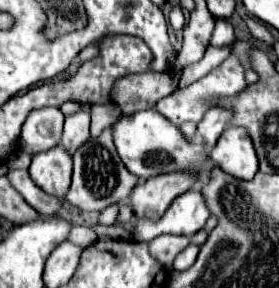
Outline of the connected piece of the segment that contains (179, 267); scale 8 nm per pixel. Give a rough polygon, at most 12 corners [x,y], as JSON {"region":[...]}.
{"region":[[190,245],[190,253],[178,253],[174,259],[174,271],[186,271],[192,267],[198,245]]}

